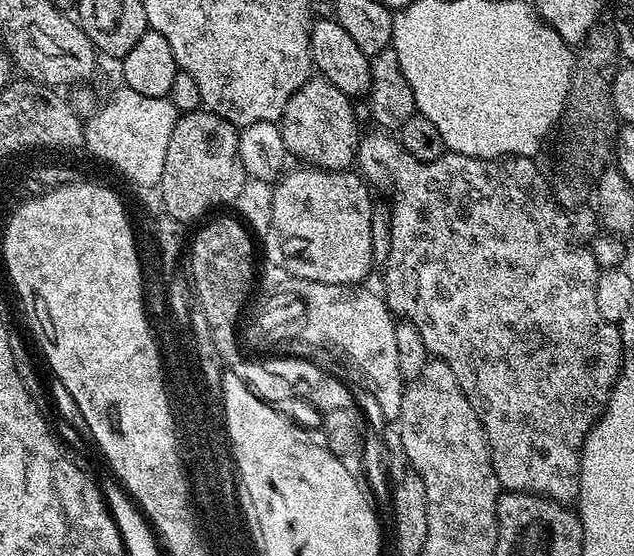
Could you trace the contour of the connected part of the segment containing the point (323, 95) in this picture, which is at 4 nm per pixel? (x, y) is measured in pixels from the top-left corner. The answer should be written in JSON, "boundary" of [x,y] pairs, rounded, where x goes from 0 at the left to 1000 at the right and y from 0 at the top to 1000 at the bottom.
{"boundary":[[[492,137],[484,142],[484,149],[450,187],[450,201],[443,214],[443,232],[446,237],[446,257],[454,279],[461,286],[473,284],[473,293],[500,306],[544,306],[562,290],[566,273],[566,250],[569,232],[560,221],[560,198],[555,178],[549,176],[532,151],[525,151],[508,137]]]}

